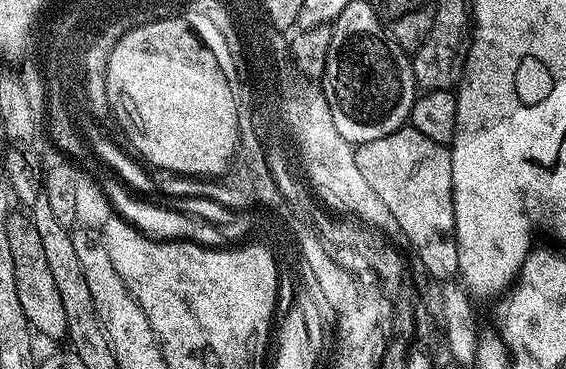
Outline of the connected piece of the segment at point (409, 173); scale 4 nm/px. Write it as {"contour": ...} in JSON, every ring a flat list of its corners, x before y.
{"contour":[[410,126,398,128,393,134,385,134,385,138,373,138,373,142,365,142,355,148,357,167,365,177,365,182,373,186,375,199,385,202,385,211,397,218,397,226,405,234,409,248,415,251,423,268,435,280,447,280,459,276,459,247,455,237,455,195,453,194,453,162,448,145,433,142,433,138,425,138]]}

